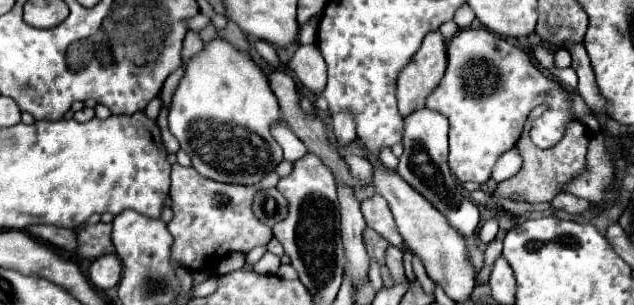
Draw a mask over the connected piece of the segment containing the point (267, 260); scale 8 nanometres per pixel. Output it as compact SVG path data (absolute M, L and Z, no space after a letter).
M266 252L252 268L256 272L262 272L262 274L276 274L278 272L278 266L280 266L280 258L276 254L270 254Z

